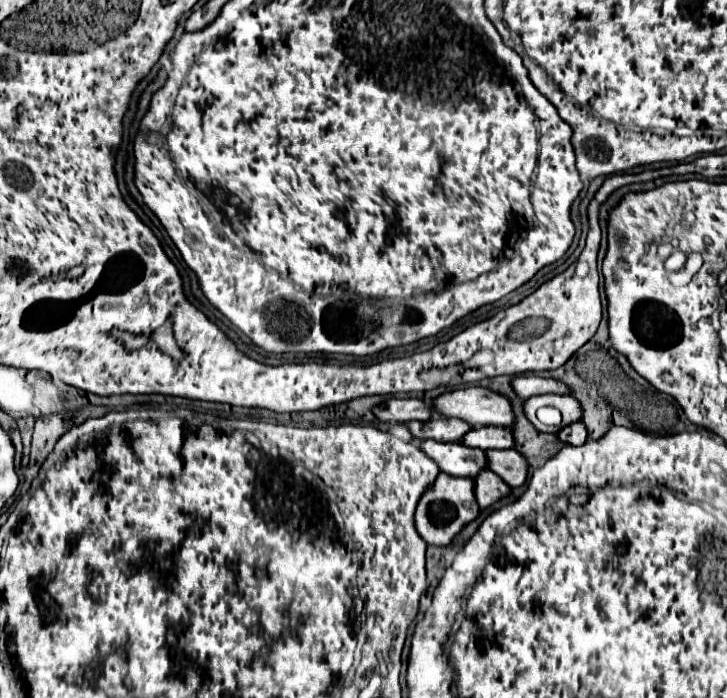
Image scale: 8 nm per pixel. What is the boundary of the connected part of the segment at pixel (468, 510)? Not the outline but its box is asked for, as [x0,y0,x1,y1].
[416,473,480,545]

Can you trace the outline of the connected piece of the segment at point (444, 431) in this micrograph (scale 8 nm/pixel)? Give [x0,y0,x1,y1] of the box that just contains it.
[408,417,472,441]

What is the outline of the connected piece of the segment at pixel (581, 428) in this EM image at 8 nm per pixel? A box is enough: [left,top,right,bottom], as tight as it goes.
[558,421,588,445]

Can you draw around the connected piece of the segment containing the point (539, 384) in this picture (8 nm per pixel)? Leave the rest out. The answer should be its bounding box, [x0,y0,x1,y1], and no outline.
[512,375,572,399]

